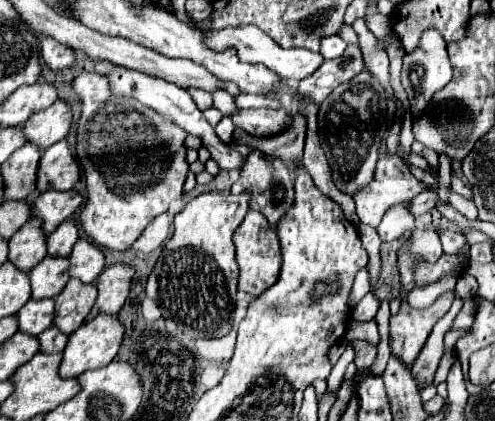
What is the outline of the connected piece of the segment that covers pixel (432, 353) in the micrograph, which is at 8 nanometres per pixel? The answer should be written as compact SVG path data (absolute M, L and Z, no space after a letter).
M454 299L450 310L435 324L435 328L429 334L429 338L427 338L421 354L417 356L417 360L411 366L413 368L411 374L413 374L415 382L427 382L427 386L433 384L435 370L437 370L439 360L443 356L443 336L451 328L451 322L453 322L453 318L457 316L457 312L461 310L462 306L462 299Z

